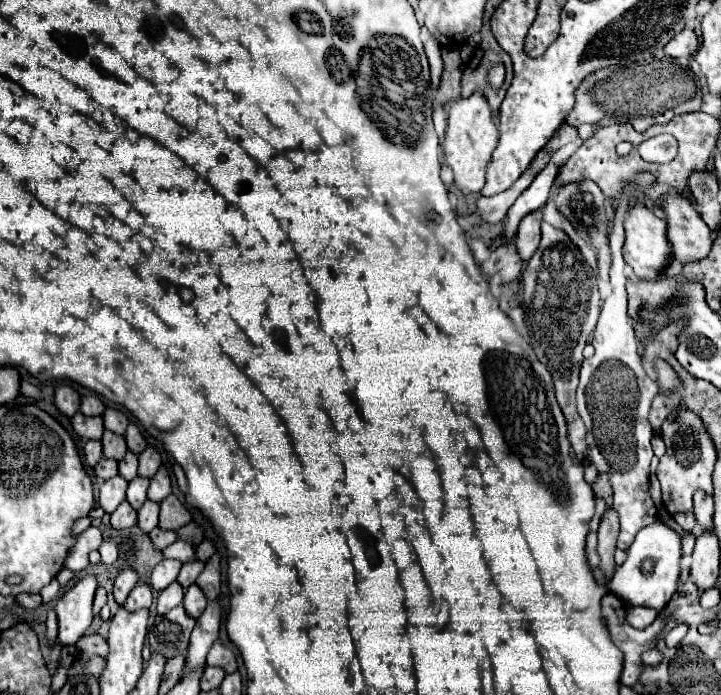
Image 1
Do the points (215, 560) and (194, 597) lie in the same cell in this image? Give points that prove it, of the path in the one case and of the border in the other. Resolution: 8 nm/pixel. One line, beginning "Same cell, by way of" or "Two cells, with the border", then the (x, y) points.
Two cells, with the border (196, 583), (201, 587), (201, 590), (203, 590), (205, 596), (208, 596), (208, 601)

